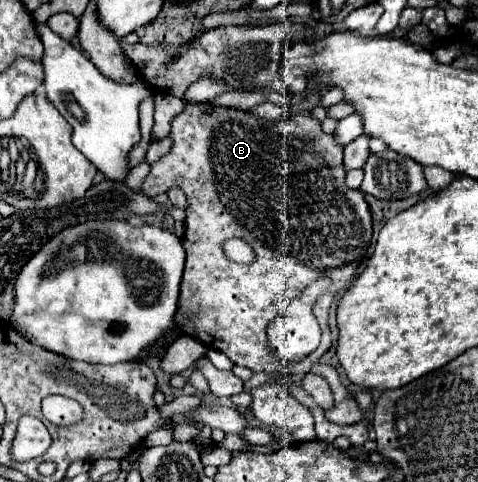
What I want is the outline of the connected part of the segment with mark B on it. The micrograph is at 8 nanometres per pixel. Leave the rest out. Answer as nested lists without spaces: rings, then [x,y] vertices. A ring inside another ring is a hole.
[[[186,98],[182,100],[184,110],[170,122],[172,148],[166,156],[152,164],[152,170],[142,184],[142,192],[152,198],[168,192],[170,188],[182,188],[188,196],[186,232],[182,238],[186,250],[186,268],[180,288],[176,324],[208,348],[224,352],[238,366],[246,366],[252,372],[280,372],[290,382],[300,384],[300,376],[310,372],[310,366],[332,344],[328,310],[338,288],[346,284],[356,270],[346,270],[344,276],[332,276],[334,286],[316,304],[322,342],[310,354],[310,362],[304,362],[304,368],[288,368],[276,358],[276,354],[270,352],[266,328],[302,292],[304,284],[312,282],[316,276],[330,276],[330,270],[324,268],[344,266],[366,256],[372,238],[370,206],[360,190],[346,186],[342,146],[336,144],[334,134],[326,134],[322,130],[320,120],[316,120],[310,112],[296,112],[284,120],[262,120],[246,110],[226,106],[208,108],[206,102],[190,104]],[[228,238],[248,242],[256,254],[256,260],[250,264],[228,260],[222,250],[222,244]]]

